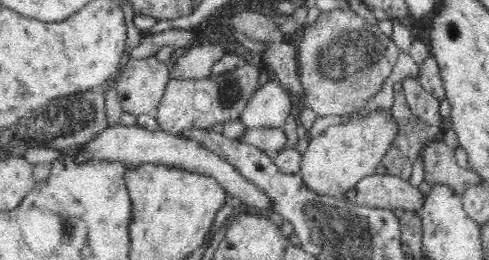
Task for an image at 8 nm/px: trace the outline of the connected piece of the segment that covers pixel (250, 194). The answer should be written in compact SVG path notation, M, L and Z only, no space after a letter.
M116 123L98 132L92 140L78 145L74 152L74 158L78 163L91 161L116 162L124 166L126 171L137 169L145 163L154 163L210 175L216 178L220 185L228 189L230 196L238 197L246 205L260 209L266 208L266 211L269 211L267 208L268 199L261 195L254 184L244 179L235 167L225 162L216 153L204 148L195 138L172 135L161 127L150 131L138 124L122 126L120 123Z

